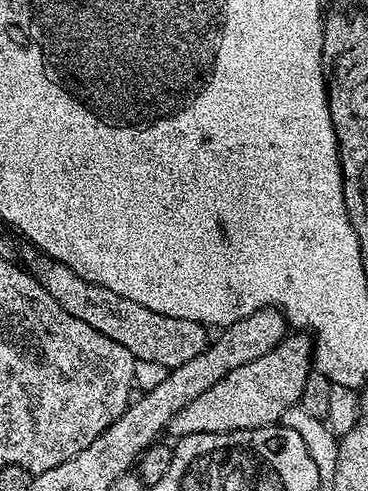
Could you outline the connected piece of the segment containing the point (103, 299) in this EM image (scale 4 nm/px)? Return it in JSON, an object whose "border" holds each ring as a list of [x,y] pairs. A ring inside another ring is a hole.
{"border":[[[32,245],[20,248],[19,259],[29,274],[39,281],[39,285],[43,285],[43,289],[47,289],[47,293],[51,293],[51,297],[59,301],[60,307],[67,309],[67,313],[71,313],[71,317],[79,317],[83,325],[91,325],[91,329],[99,329],[103,337],[111,337],[111,341],[119,341],[119,345],[123,345],[123,349],[127,349],[127,353],[131,353],[134,360],[141,363],[152,363],[158,368],[165,367],[161,369],[172,369],[179,365],[187,365],[187,361],[191,361],[193,357],[199,357],[211,342],[211,335],[205,332],[208,331],[206,324],[183,321],[179,317],[167,317],[163,313],[155,313],[147,309],[147,305],[138,305],[127,297],[119,297],[119,293],[111,293],[111,289],[103,289],[103,285],[95,285],[79,277],[75,269],[67,269],[67,265],[55,261],[49,255],[44,255]]]}

